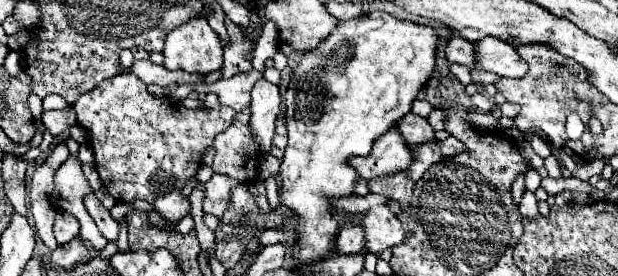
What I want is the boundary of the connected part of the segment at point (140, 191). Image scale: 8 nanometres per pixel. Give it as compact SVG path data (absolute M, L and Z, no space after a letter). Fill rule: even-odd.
M120 73L104 79L94 91L88 91L74 103L78 125L86 129L86 137L96 157L96 171L108 189L108 193L120 201L148 201L168 221L180 221L188 213L188 199L182 195L186 181L198 171L206 147L212 145L214 137L222 133L234 121L236 111L230 107L216 109L186 109L182 103L170 97L154 97L146 91L146 85L134 73Z

